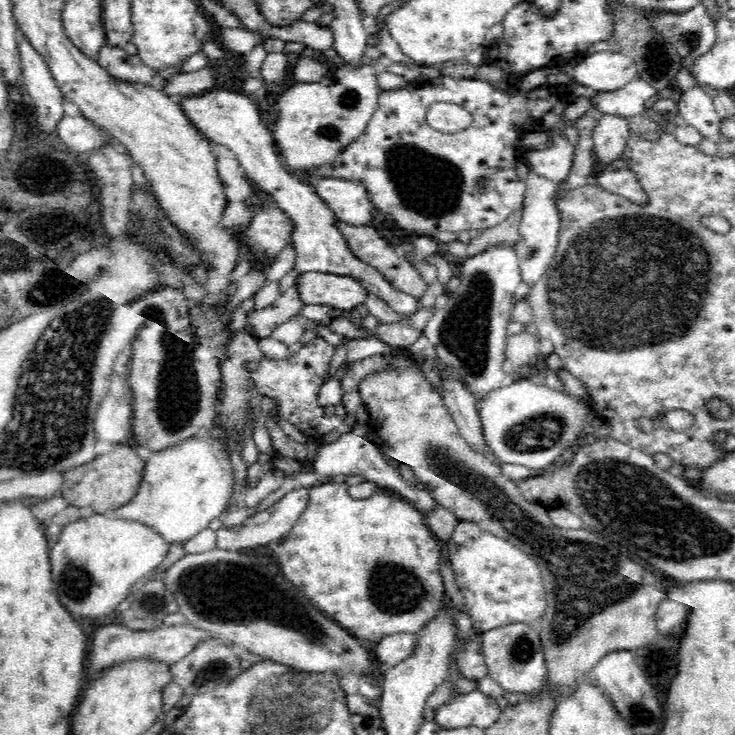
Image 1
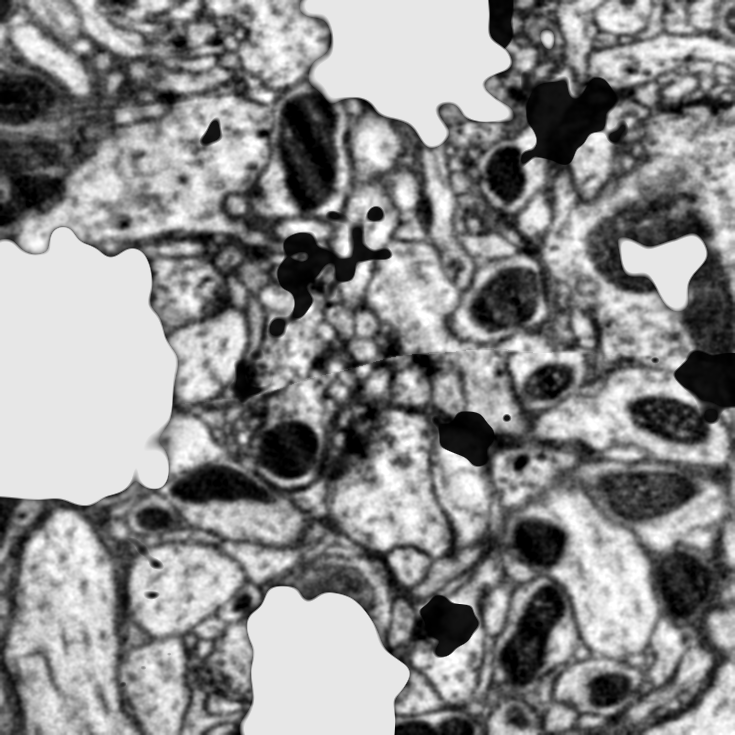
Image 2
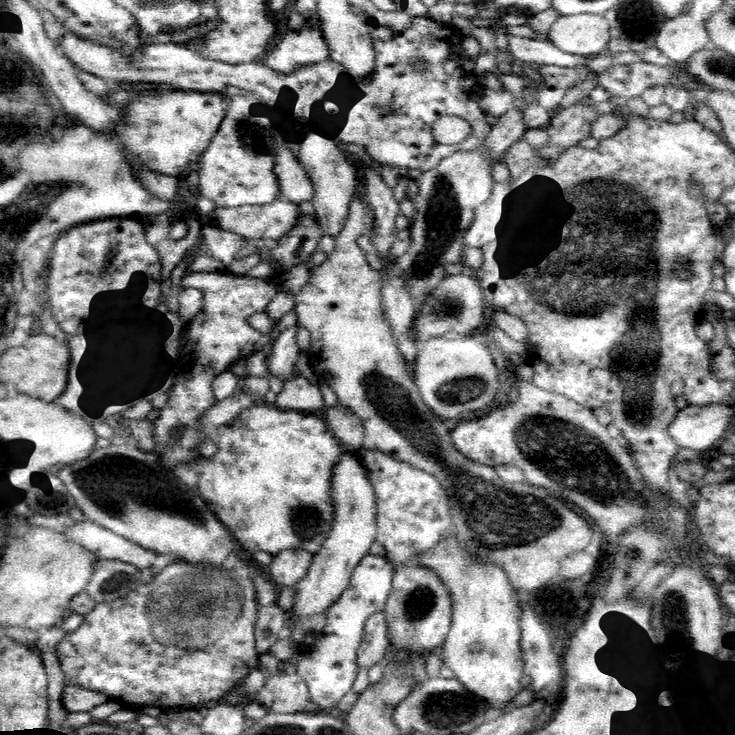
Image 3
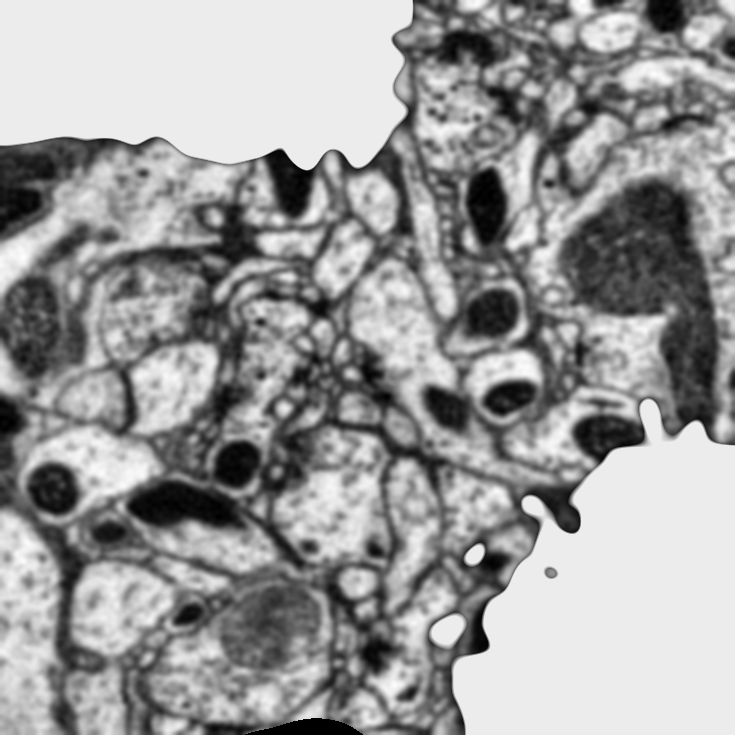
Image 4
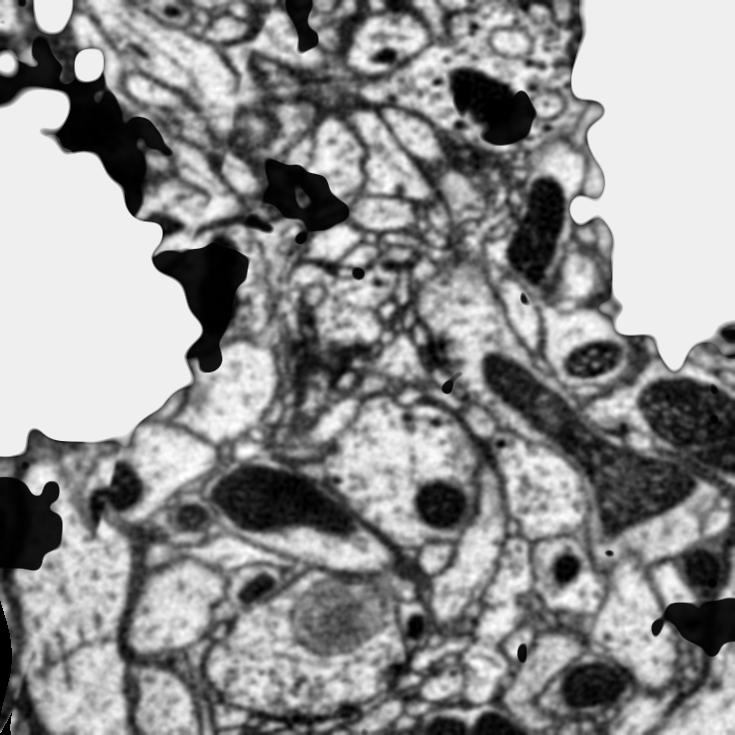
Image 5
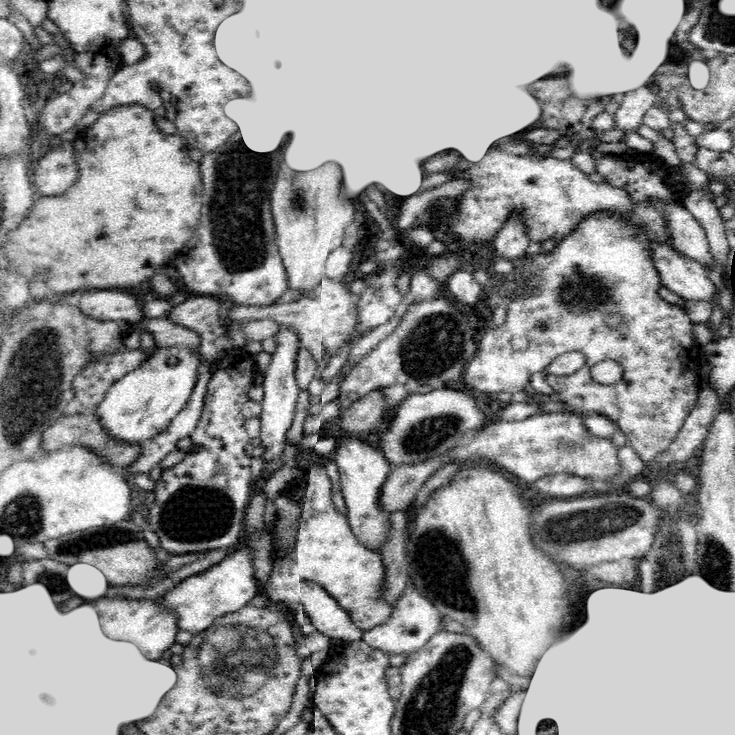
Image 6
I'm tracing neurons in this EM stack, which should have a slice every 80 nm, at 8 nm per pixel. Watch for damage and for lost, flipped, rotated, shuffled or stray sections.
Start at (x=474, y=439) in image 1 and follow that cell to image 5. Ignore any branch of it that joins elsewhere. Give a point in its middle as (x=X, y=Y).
(x=524, y=317)

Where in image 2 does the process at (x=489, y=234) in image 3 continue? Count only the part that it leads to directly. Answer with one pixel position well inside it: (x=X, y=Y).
(x=534, y=221)

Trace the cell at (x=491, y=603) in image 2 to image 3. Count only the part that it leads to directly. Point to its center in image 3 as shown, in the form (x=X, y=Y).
(x=374, y=648)

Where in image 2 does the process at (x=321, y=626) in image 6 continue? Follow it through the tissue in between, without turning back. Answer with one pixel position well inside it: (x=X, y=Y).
(x=409, y=565)

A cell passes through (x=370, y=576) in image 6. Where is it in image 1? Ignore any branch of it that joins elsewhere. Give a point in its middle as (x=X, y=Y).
(x=371, y=565)

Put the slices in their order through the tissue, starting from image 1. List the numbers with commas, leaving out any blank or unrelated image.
1, 5, 3, 4, 2, 6

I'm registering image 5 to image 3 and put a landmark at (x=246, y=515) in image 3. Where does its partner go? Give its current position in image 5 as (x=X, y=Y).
(x=382, y=511)

